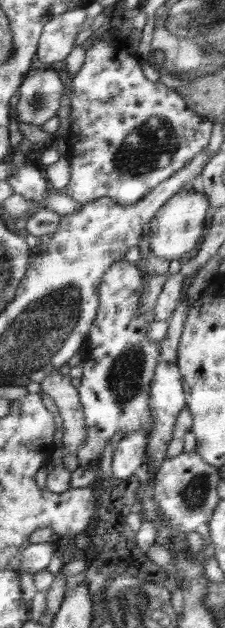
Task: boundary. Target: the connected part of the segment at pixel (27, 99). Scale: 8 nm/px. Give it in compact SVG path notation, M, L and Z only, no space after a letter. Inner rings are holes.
M30 70L19 87L20 99L16 105L16 121L42 125L59 113L62 81L56 70Z

